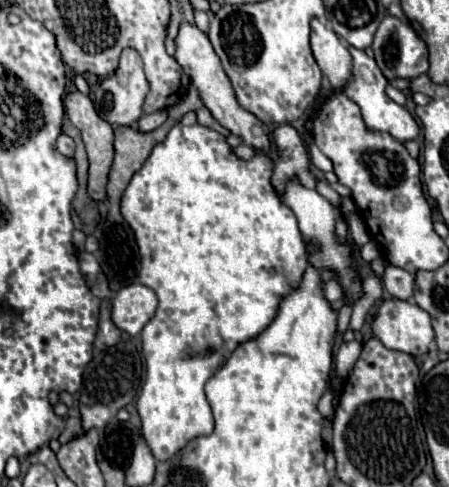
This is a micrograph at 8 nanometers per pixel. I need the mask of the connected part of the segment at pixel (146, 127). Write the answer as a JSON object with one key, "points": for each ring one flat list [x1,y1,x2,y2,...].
{"points":[[160,110,160,112,154,112,154,114,142,114,136,126,138,126,140,132,152,132,158,126,162,126,164,120,166,120,166,112]]}

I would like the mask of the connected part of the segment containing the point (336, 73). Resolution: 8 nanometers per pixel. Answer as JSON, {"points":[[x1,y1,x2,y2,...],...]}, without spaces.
{"points":[[312,18,310,26,312,26,310,46,320,70,330,80,334,90,346,88,346,84,350,82,350,66,352,66,348,48,340,42,334,30,322,24,318,18]]}

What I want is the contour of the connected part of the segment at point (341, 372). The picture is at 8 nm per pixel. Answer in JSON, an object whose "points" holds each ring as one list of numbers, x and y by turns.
{"points":[[352,340,352,342,344,342,344,344,340,346,338,356,335,356,335,366,336,374,342,378,343,382,346,380,346,376,350,374,354,362,358,360,360,350,362,350,362,344,356,342,356,340]]}

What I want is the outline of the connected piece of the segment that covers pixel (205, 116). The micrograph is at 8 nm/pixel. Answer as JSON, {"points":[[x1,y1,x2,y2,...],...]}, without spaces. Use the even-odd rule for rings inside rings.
{"points":[[200,108,200,110,198,110,198,124,208,126,208,128,212,128,212,130,224,134,224,136,230,136,230,132,228,132,228,130,226,130,218,120,214,120,214,116,212,116,206,108]]}

